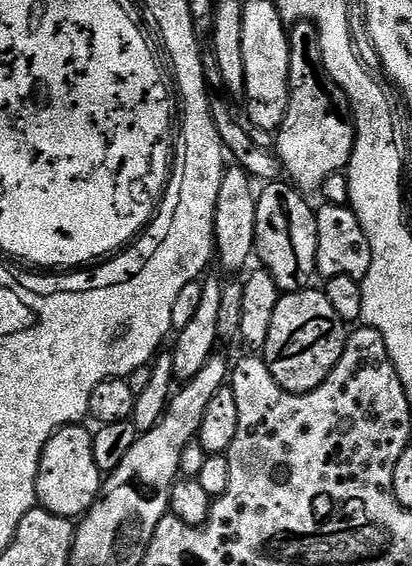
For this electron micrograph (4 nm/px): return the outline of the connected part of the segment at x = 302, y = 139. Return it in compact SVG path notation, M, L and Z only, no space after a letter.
M295 22L290 35L290 80L292 89L290 103L286 109L286 118L277 131L278 146L276 153L281 159L289 181L303 192L321 191L323 184L333 176L341 174L349 167L350 157L354 151L356 127L352 117L352 107L340 84L328 72L322 59L323 41L318 36L318 29L313 22Z

